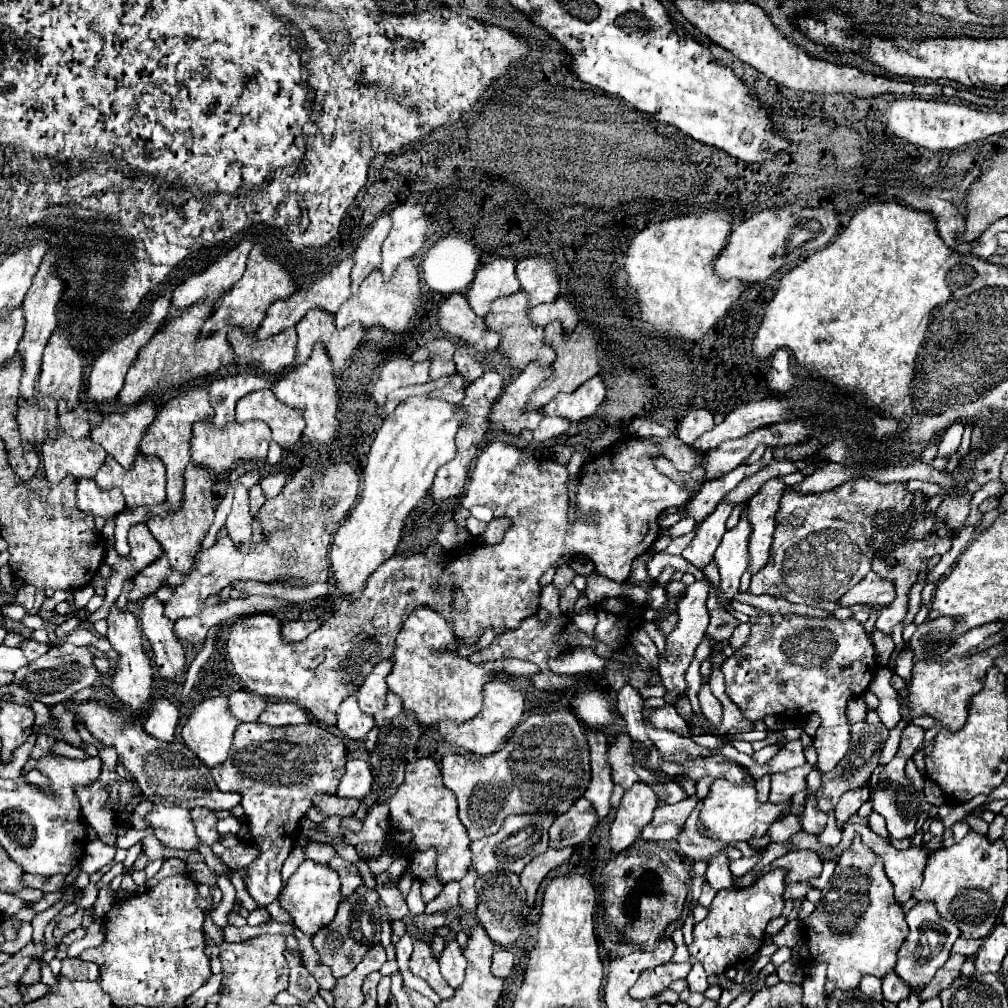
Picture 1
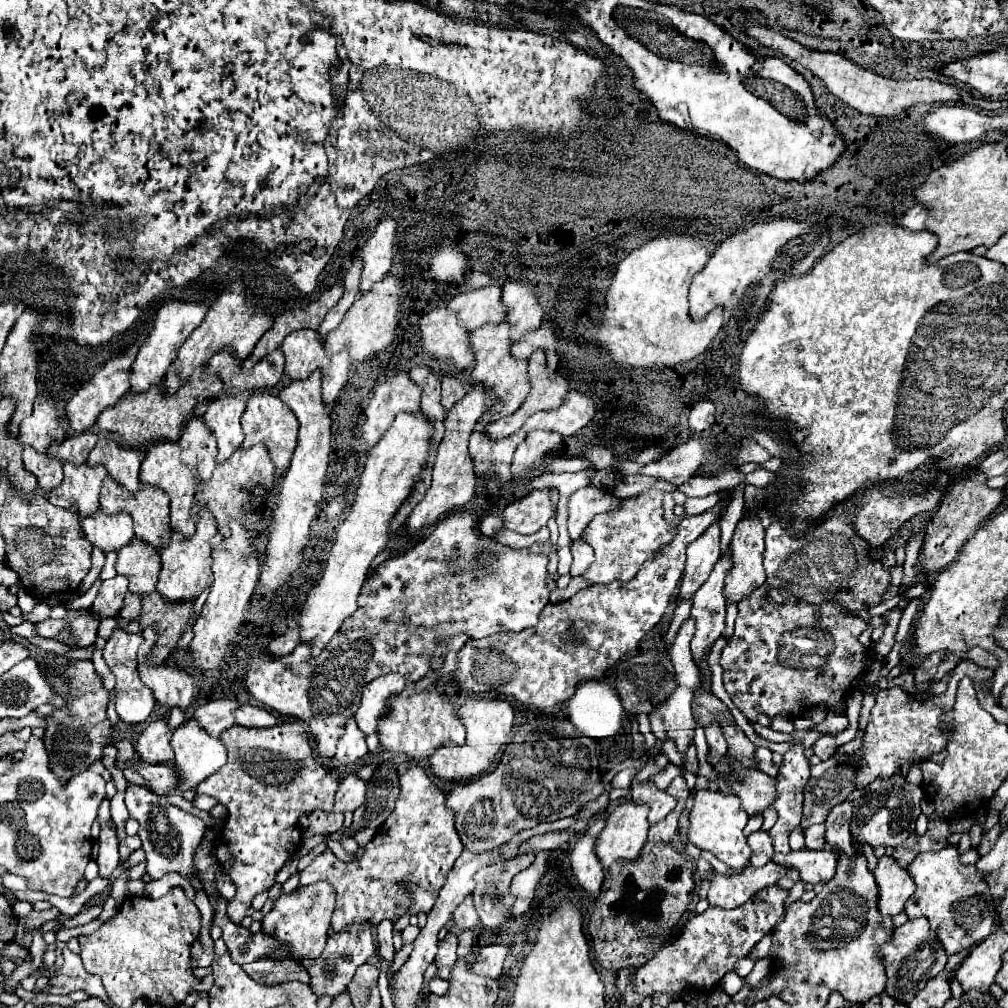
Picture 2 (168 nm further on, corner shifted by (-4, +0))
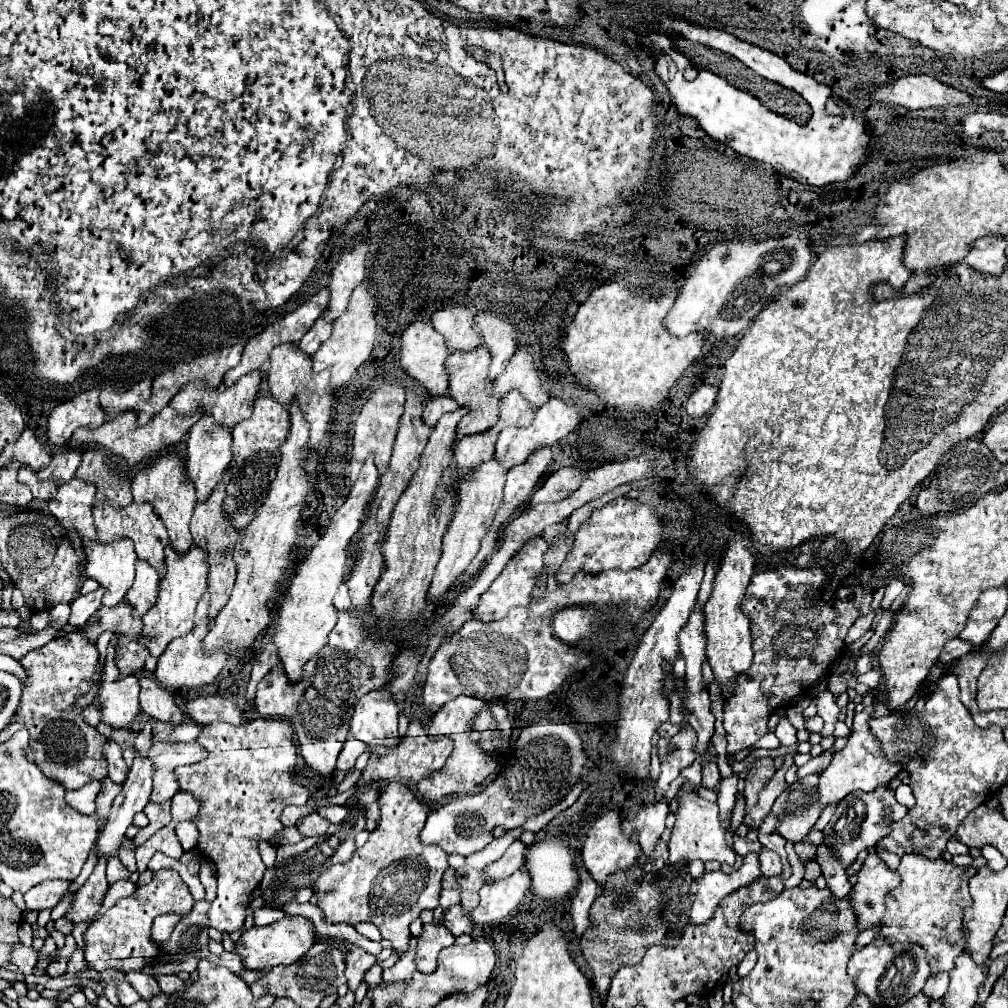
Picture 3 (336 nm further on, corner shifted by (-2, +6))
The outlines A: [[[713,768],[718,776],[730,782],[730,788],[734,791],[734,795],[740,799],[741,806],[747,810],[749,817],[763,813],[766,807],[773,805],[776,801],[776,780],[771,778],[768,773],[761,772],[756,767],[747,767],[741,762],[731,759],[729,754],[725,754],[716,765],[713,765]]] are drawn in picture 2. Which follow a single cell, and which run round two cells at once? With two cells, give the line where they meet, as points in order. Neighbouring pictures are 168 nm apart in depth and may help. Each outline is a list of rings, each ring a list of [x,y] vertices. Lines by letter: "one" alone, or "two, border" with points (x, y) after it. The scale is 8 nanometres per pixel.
A: one

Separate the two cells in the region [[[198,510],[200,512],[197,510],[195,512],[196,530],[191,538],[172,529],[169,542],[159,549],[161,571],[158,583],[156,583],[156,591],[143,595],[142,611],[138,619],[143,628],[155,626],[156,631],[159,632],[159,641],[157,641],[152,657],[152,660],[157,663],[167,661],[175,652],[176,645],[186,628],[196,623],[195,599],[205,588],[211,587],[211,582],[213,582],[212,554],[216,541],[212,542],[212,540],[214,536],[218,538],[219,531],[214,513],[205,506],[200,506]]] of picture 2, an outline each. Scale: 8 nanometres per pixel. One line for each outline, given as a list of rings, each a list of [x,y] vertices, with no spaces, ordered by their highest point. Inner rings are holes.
[[[200,506],[198,510],[200,512],[197,510],[195,512],[196,530],[191,538],[172,529],[169,542],[159,549],[161,571],[155,588],[165,601],[175,603],[196,599],[205,588],[211,587],[213,582],[212,554],[216,541],[212,542],[212,540],[214,536],[218,538],[219,531],[214,513],[205,506]]]
[[[158,591],[143,595],[142,611],[138,617],[141,626],[143,628],[155,626],[159,632],[153,661],[157,663],[167,661],[175,652],[176,645],[186,628],[196,623],[194,602],[195,599],[175,603],[165,601]]]

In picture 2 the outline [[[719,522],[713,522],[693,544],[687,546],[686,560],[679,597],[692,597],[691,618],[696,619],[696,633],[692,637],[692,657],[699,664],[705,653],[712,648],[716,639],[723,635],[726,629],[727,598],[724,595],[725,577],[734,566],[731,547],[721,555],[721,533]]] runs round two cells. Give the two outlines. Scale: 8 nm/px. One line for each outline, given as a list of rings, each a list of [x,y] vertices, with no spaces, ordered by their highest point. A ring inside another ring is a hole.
[[[713,522],[693,544],[687,546],[686,560],[679,597],[693,597],[721,558],[719,522]]]
[[[731,547],[716,562],[706,583],[693,594],[691,618],[696,619],[696,633],[692,637],[692,657],[699,664],[705,653],[726,629],[727,598],[724,595],[725,577],[734,566]]]

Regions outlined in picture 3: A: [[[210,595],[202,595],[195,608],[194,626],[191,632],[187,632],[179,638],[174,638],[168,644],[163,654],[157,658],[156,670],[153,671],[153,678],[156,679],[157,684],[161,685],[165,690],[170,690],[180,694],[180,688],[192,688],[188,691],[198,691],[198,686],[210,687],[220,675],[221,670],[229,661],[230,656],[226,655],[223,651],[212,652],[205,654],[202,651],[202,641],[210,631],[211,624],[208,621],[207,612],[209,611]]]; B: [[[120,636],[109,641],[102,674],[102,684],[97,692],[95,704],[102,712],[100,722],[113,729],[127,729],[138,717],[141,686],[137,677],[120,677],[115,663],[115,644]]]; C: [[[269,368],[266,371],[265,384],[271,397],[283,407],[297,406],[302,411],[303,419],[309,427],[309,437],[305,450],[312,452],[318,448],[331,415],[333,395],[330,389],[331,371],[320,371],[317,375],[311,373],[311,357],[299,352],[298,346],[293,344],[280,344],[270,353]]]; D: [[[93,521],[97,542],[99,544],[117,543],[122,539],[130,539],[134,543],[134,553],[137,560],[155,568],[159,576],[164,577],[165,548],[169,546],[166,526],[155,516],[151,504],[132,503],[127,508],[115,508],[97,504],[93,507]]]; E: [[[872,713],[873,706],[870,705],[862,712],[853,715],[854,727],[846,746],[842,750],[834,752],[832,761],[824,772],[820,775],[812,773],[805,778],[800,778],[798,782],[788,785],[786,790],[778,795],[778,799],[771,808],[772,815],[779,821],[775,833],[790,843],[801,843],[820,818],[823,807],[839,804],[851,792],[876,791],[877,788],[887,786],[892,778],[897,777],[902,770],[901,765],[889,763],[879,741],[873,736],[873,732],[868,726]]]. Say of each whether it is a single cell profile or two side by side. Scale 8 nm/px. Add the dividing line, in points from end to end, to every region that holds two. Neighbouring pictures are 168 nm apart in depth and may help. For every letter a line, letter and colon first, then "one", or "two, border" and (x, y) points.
A: one
B: one
C: one
D: one
E: two, border (819, 775), (815, 790), (817, 801), (823, 806)

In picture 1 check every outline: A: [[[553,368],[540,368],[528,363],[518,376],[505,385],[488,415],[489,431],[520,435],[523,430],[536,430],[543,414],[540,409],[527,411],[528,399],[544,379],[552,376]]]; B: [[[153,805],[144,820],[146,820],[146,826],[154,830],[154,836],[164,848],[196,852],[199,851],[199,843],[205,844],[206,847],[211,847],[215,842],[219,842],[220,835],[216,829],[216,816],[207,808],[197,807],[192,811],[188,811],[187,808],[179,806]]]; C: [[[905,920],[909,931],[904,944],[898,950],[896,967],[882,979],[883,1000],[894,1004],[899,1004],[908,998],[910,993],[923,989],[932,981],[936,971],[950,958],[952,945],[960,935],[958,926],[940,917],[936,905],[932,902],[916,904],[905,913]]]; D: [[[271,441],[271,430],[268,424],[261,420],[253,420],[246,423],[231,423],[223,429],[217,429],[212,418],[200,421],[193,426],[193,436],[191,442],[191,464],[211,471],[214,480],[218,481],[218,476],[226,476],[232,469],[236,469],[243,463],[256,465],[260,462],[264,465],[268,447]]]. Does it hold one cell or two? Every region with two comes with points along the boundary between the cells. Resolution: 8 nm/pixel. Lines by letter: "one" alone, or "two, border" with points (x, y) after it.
A: one
B: two, border (190, 811), (189, 814), (199, 842)
C: two, border (895, 969), (895, 973), (911, 992)
D: one

